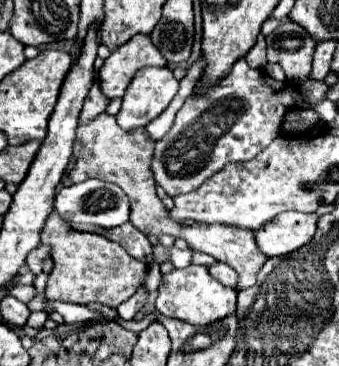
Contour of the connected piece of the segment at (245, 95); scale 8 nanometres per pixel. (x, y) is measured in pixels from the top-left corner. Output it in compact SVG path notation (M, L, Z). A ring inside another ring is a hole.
M239 58L239 62L233 64L231 72L223 76L215 86L209 86L205 92L187 98L183 108L177 112L171 130L155 144L153 162L151 162L155 182L167 192L167 196L175 198L179 194L197 190L207 178L219 172L227 162L253 160L263 148L271 144L271 140L275 140L281 134L281 124L285 120L287 108L289 110L295 108L293 92L295 88L289 82L279 82L271 78L267 72L251 68L245 62L245 58Z

